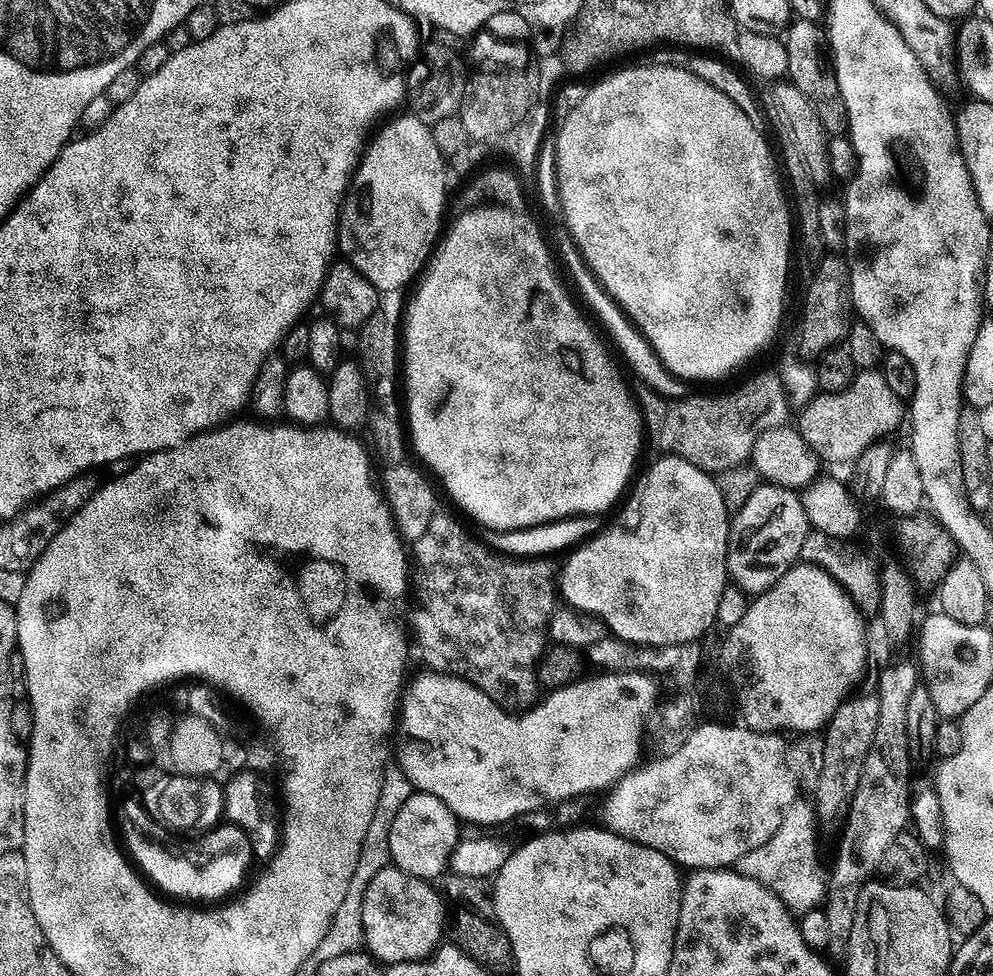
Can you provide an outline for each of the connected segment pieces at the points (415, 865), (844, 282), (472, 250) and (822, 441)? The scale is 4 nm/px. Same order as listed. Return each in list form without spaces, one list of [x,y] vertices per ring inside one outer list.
[[[413,791],[406,802],[402,802],[402,810],[394,814],[394,822],[390,822],[390,854],[391,863],[406,874],[416,875],[429,882],[443,877],[449,871],[452,851],[462,838],[461,825],[456,815],[449,810],[442,798],[434,798],[434,794]]]
[[[828,254],[817,264],[820,265],[817,266],[816,273],[804,292],[804,317],[800,320],[800,348],[813,358],[819,358],[828,349],[837,347],[848,336],[849,329],[854,324],[847,259],[840,254]]]
[[[483,206],[455,217],[452,222],[452,229],[443,233],[444,241],[442,236],[440,249],[438,244],[423,273],[424,281],[422,276],[415,285],[416,293],[408,304],[408,321],[402,324],[402,396],[404,392],[408,399],[406,432],[410,437],[411,451],[413,448],[420,455],[419,463],[425,469],[432,468],[431,475],[440,479],[449,498],[470,519],[477,520],[480,528],[516,531],[573,516],[606,513],[607,508],[620,495],[623,497],[629,487],[628,479],[640,456],[640,439],[644,436],[640,429],[640,412],[616,369],[619,367],[610,358],[600,356],[602,349],[597,347],[596,340],[592,340],[592,332],[588,332],[580,320],[576,320],[572,304],[564,300],[564,292],[560,292],[556,280],[552,280],[548,260],[544,260],[544,247],[540,245],[540,240],[536,240],[536,232],[532,232],[532,228],[524,228],[515,211]]]
[[[875,368],[857,371],[844,391],[817,393],[798,416],[797,428],[823,463],[850,464],[905,421],[906,406],[887,385],[883,371]]]

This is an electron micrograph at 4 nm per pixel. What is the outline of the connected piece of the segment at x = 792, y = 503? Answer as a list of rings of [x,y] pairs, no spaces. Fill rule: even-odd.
[[[761,483],[742,510],[733,513],[728,526],[727,568],[729,579],[749,596],[765,592],[800,558],[810,525],[795,489]]]

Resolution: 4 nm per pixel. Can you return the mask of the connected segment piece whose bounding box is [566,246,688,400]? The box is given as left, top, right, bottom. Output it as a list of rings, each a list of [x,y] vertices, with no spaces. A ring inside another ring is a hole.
[[[566,248],[566,258],[586,294],[586,298],[592,302],[592,306],[600,312],[600,316],[606,320],[606,324],[610,326],[612,334],[616,336],[618,344],[624,348],[624,352],[628,354],[628,357],[624,360],[627,367],[631,367],[633,372],[648,386],[651,390],[656,392],[658,395],[666,398],[665,400],[673,399],[683,399],[687,395],[688,386],[687,383],[681,380],[679,377],[673,375],[664,363],[657,358],[656,352],[648,344],[648,340],[641,335],[640,331],[627,316],[624,315],[624,312],[619,308],[619,304],[605,290],[601,287],[600,281],[593,275],[592,271],[589,270],[588,265],[585,263],[583,256],[581,256],[580,251],[572,252],[573,248]]]

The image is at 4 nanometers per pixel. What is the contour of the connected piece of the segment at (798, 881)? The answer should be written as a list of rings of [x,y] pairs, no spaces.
[[[803,798],[793,800],[782,826],[778,826],[776,833],[766,838],[762,846],[742,857],[739,872],[769,888],[793,914],[819,909],[825,899],[826,880],[823,875],[820,877],[820,862],[816,858],[816,832],[818,825],[813,805]]]

